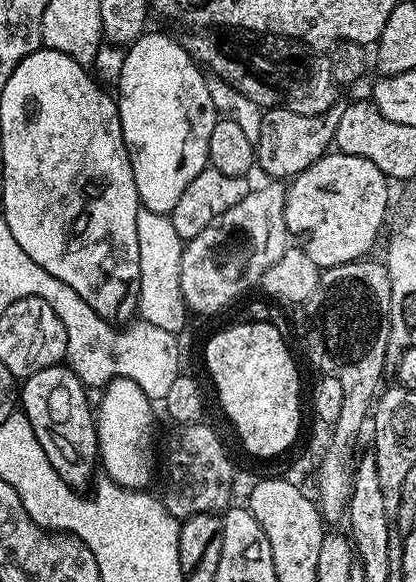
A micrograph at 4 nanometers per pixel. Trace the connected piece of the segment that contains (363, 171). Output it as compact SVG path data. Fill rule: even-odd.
M328 152L312 166L290 179L287 195L281 198L283 224L292 239L299 238L298 245L308 254L313 264L320 268L340 266L346 262L360 261L371 250L379 229L384 229L387 210L387 185L389 179L369 160L352 154Z

